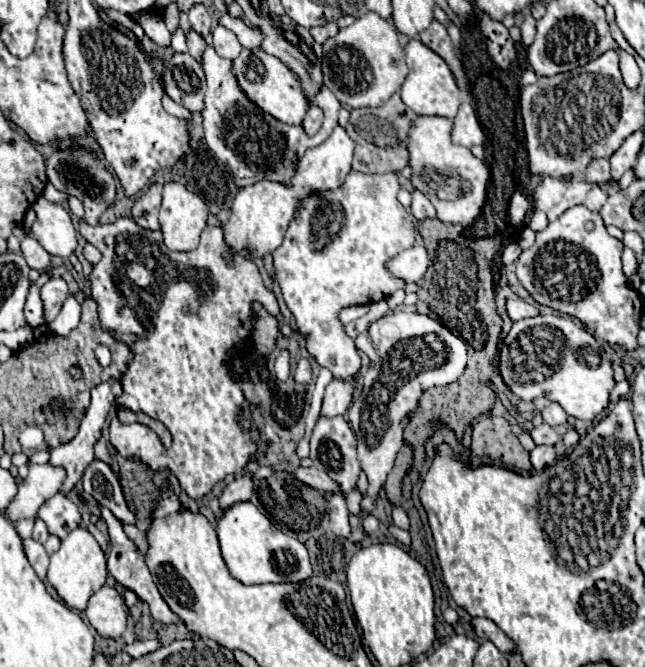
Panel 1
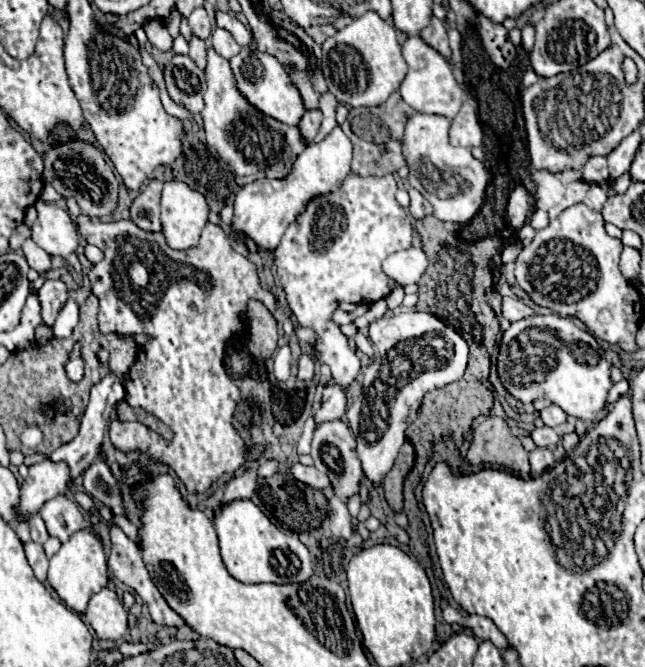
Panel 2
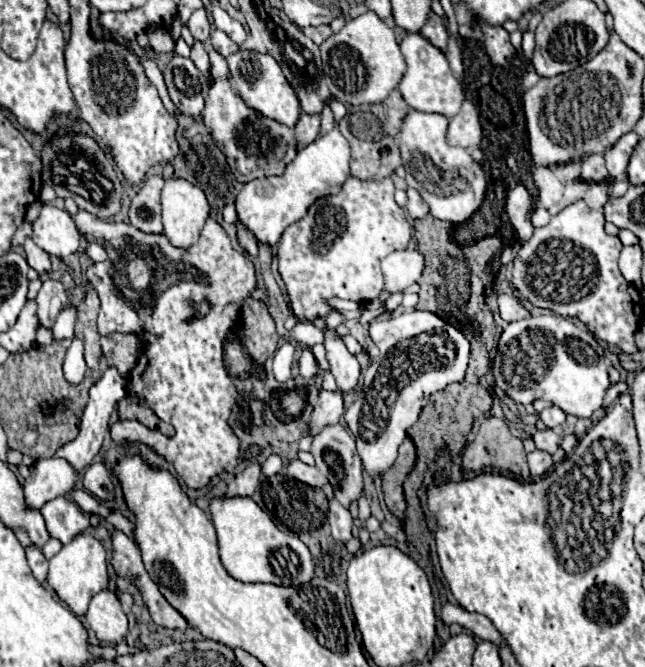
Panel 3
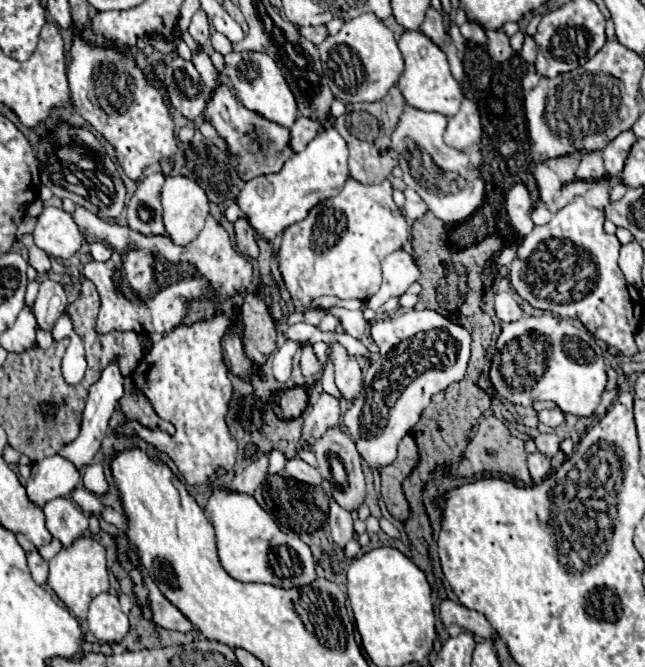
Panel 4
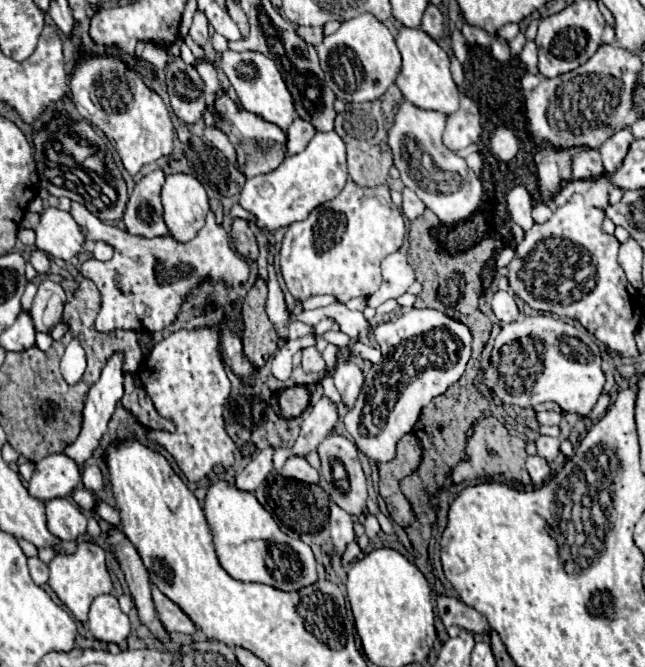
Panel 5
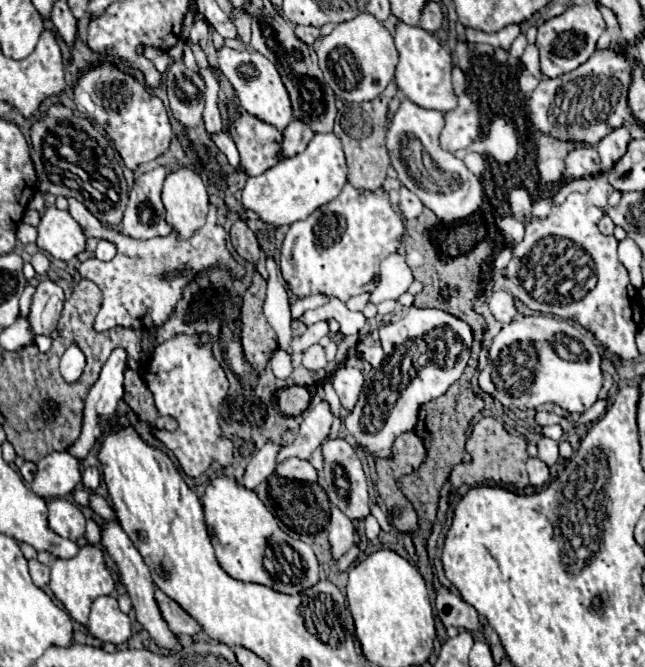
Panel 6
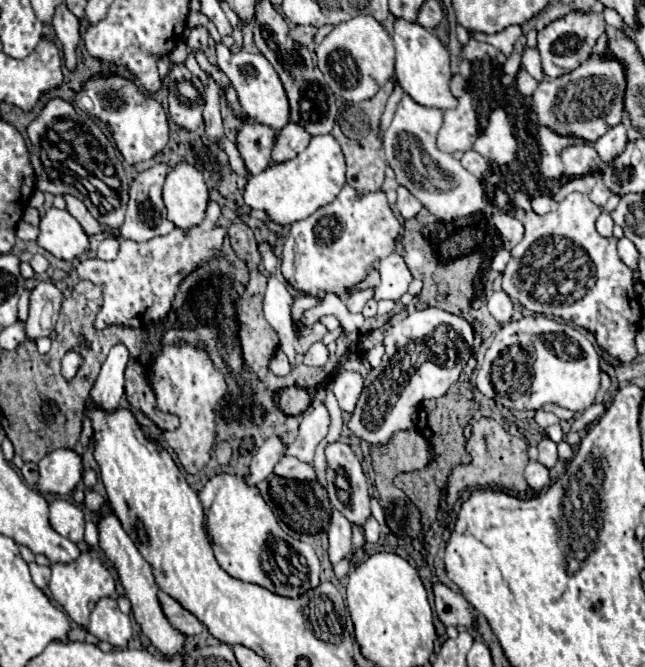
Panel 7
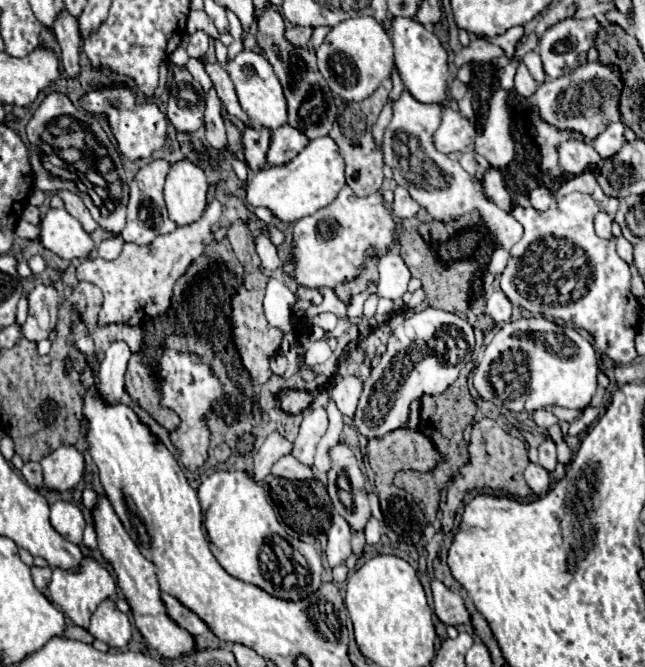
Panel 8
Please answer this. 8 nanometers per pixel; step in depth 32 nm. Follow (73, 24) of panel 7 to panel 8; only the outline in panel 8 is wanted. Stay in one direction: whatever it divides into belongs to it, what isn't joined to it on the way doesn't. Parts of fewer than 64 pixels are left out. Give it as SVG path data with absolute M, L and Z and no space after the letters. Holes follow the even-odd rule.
M66 10L60 12L60 20L56 20L56 24L54 24L54 34L56 34L56 40L58 40L60 50L62 50L60 60L62 60L64 72L70 78L78 78L78 74L80 74L78 56L80 56L82 38L80 38L80 32L78 32L76 18L72 14L68 14Z

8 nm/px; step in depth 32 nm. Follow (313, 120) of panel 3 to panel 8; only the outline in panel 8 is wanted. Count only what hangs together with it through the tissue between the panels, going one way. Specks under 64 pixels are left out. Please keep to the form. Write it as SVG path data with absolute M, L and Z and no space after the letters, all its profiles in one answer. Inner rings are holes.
M288 124L274 130L270 138L270 148L266 152L266 162L270 166L284 166L288 164L298 152L306 148L308 140L304 140L302 132L296 132L296 128L288 128Z

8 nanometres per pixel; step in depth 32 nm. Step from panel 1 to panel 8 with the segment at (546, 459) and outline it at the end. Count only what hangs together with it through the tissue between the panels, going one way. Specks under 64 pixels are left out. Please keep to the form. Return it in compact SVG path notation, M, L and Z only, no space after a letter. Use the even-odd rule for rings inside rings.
M528 464L524 476L526 476L526 484L530 486L534 496L540 496L540 494L548 492L550 476L548 476L548 472L544 472L544 468L540 468L538 464Z

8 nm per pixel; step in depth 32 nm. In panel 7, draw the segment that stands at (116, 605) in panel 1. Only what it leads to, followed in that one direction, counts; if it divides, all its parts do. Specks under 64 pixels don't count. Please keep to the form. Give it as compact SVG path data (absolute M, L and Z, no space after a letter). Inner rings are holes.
M104 598L90 614L88 632L98 640L106 640L116 648L122 648L132 636L132 624L130 618L118 610L114 598Z

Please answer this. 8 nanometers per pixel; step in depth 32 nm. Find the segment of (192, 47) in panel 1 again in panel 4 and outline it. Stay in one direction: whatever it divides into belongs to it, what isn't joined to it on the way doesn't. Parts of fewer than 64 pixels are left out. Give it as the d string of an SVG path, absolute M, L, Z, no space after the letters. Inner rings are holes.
M200 48L198 54L194 54L194 60L192 64L196 66L196 70L200 72L202 80L204 80L204 94L206 94L206 100L210 100L210 94L214 92L214 88L218 86L218 72L212 64L212 60L208 58L208 54Z

